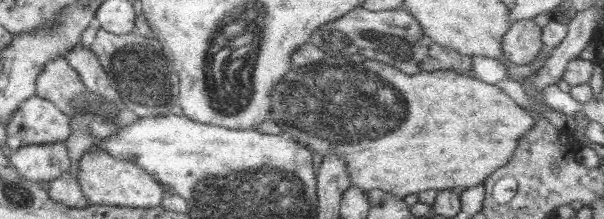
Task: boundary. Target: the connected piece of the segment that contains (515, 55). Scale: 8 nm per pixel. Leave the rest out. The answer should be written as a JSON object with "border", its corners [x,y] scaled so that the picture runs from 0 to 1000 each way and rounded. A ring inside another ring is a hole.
{"border":[[[884,87],[848,105],[831,178],[831,247],[836,274],[859,297],[882,283],[902,210],[896,187],[896,128]]]}

